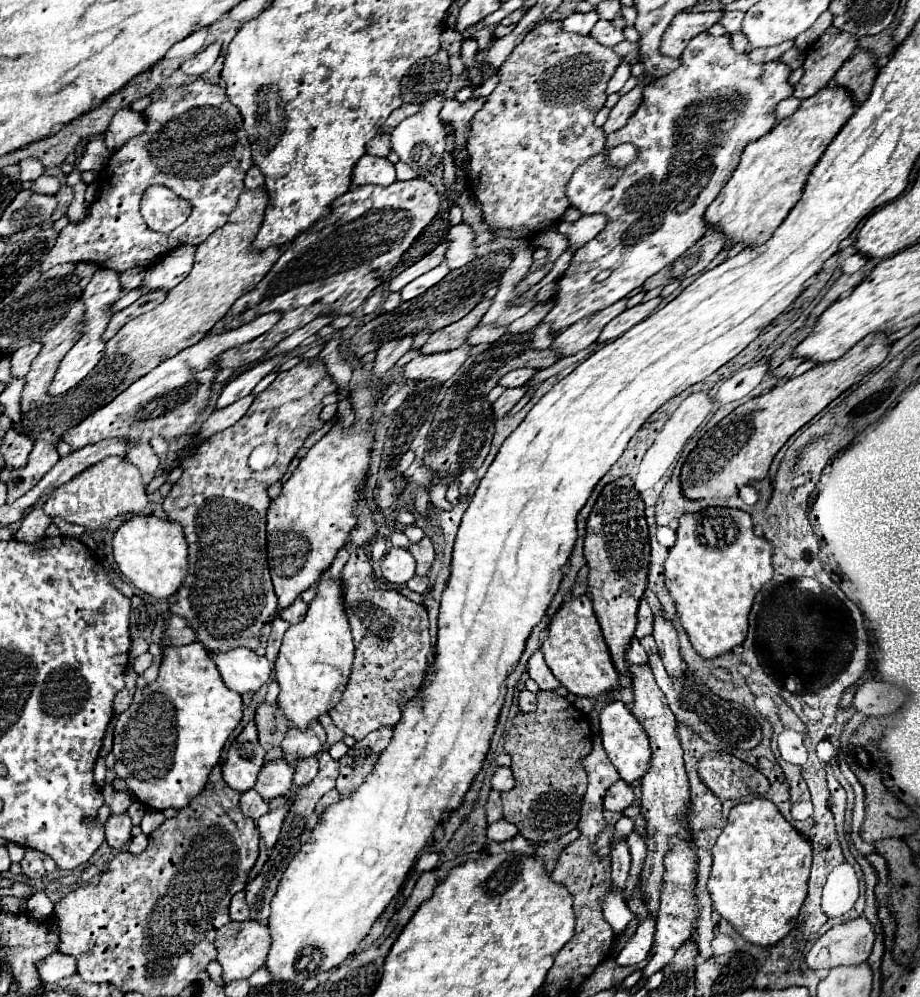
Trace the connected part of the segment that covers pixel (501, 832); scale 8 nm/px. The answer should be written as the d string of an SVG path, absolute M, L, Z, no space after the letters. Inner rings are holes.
M506 819L488 825L488 839L498 841L498 843L500 843L500 841L508 841L508 839L512 839L516 833L518 833L516 827L514 827L512 823L508 823Z

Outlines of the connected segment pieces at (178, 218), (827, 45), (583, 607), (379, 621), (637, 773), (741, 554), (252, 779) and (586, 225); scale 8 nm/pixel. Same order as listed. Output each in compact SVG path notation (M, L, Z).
M152 185L142 197L142 217L152 231L168 233L188 219L188 203L176 199L168 187Z
M828 27L824 35L812 43L806 51L804 59L804 75L794 85L794 97L808 99L816 91L824 89L828 81L836 75L836 71L844 65L846 59L856 51L858 39L844 31L836 31L836 27Z
M586 595L572 597L558 609L556 617L550 621L548 639L542 643L542 649L544 661L554 677L578 697L596 697L620 685L620 675L610 659L610 651L604 643L598 619L592 609L592 601Z
M354 549L350 553L342 571L342 581L346 615L350 619L356 645L356 659L352 663L352 673L342 699L330 715L338 729L360 741L368 733L400 721L400 707L416 695L422 685L432 645L426 607L412 603L398 591L382 589L372 579L372 565L366 549Z
M612 701L602 709L602 713L600 713L600 737L602 737L604 749L608 753L608 759L612 761L612 765L618 769L620 777L628 785L638 781L644 775L644 771L648 771L648 763L650 763L648 737L644 735L644 729L640 727L640 723L636 723L636 717L626 709L626 705L622 701Z
M704 509L692 515L680 517L680 527L676 531L676 545L670 549L664 577L666 589L676 603L678 619L696 649L704 659L716 659L734 647L742 645L748 633L748 615L756 593L772 579L772 543L754 535L752 519L740 509Z
M250 721L228 747L228 759L222 765L224 781L240 793L252 789L264 765L264 753L266 751L258 743L256 725Z
M582 215L578 221L574 223L560 223L560 233L566 235L568 239L568 247L572 251L580 249L580 245L586 245L588 241L592 241L602 227L606 225L606 217L604 215Z

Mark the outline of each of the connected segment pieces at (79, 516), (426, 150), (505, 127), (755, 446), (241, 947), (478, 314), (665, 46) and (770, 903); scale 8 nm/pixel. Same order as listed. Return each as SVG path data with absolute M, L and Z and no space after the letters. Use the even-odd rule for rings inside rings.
M106 457L52 491L52 495L44 503L44 511L50 517L62 517L86 529L98 529L120 513L142 513L146 505L148 495L140 471L124 457Z
M436 95L428 101L424 101L420 105L420 111L406 117L398 127L394 127L394 131L390 133L390 145L392 151L398 153L400 161L404 161L406 165L410 165L412 169L416 169L420 175L426 175L434 165L438 165L442 161L442 153L446 149L446 131L442 127L442 121L438 117L442 105L444 105L444 95Z
M544 21L540 23L538 27L534 27L526 37L524 41L516 47L516 51L508 57L508 61L504 63L504 67L500 67L500 75L498 75L498 85L496 89L488 95L486 103L482 105L482 109L474 115L472 119L472 131L470 131L470 137L468 137L468 143L466 143L466 153L468 153L468 159L470 159L470 187L480 203L480 209L482 209L482 215L484 215L484 221L486 225L490 227L508 227L508 229L522 229L522 231L528 231L528 233L534 233L538 235L538 231L546 229L546 227L552 227L560 221L560 217L564 215L564 211L568 209L570 201L566 197L566 185L572 177L572 173L576 171L576 167L580 167L580 163L588 161L590 157L598 155L602 149L604 149L604 139L606 139L606 133L598 127L594 127L594 117L596 113L604 107L604 101L606 101L606 83L610 81L610 77L614 75L614 71L618 69L622 57L614 53L614 49L608 49L600 43L596 43L596 39L592 39L590 35L574 35L574 33L566 33L558 21Z
M882 333L866 335L838 361L820 363L804 375L788 379L786 383L778 383L768 393L736 407L730 415L726 415L720 423L704 433L704 437L686 457L680 473L682 495L690 501L712 497L726 499L738 493L744 485L764 479L774 455L800 427L804 427L828 403L862 381L886 359L890 351L886 339L888 337Z
M230 921L228 925L220 927L216 933L216 951L218 951L218 963L224 971L224 981L236 981L236 979L248 979L258 967L266 963L266 955L270 949L270 933L268 927L260 921Z
M482 299L464 319L444 327L444 329L438 329L430 335L430 339L422 345L420 353L424 355L432 355L432 353L440 353L440 351L452 351L452 349L458 349L462 343L466 343L466 337L468 333L480 323L482 315L488 311L488 307L492 305L492 299Z
M712 11L712 13L680 13L672 21L672 25L666 29L660 41L660 53L670 57L680 57L688 41L704 31L708 31L712 25L718 23L718 19L724 15L724 11Z
M752 799L738 803L728 817L724 831L720 833L714 849L714 865L708 881L712 897L712 909L722 915L736 931L756 945L774 945L790 933L796 925L796 915L806 899L808 877L812 865L812 847L800 837L800 833L782 817L778 807L768 799Z

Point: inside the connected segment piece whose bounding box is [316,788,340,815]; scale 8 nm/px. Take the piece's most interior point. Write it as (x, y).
(332, 796)

